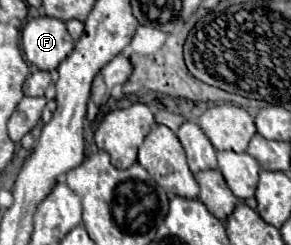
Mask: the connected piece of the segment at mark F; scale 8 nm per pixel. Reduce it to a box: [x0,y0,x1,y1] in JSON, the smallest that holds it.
[22,16,74,70]

